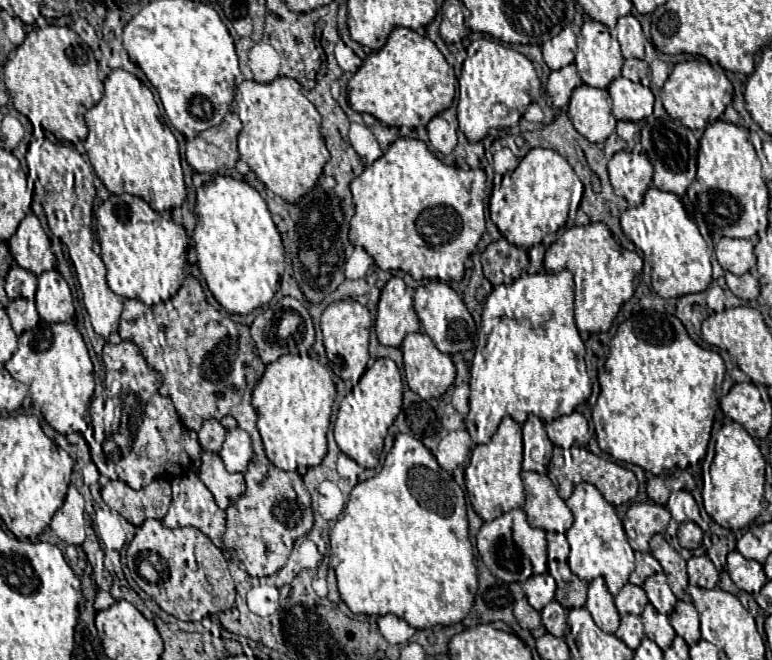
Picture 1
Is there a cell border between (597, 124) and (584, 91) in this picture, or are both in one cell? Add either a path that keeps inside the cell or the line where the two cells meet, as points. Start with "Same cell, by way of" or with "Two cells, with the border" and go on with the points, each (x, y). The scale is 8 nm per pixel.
Same cell, by way of (580, 108)

